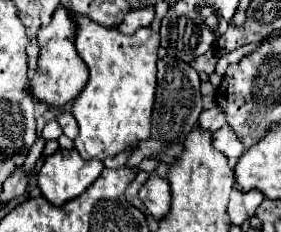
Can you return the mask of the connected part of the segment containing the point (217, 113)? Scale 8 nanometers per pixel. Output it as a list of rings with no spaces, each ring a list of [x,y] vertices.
[[[213,107],[213,109],[207,109],[199,115],[199,125],[203,129],[209,129],[209,131],[217,131],[221,129],[223,125],[227,123],[227,117],[225,117],[225,111],[221,107]]]

